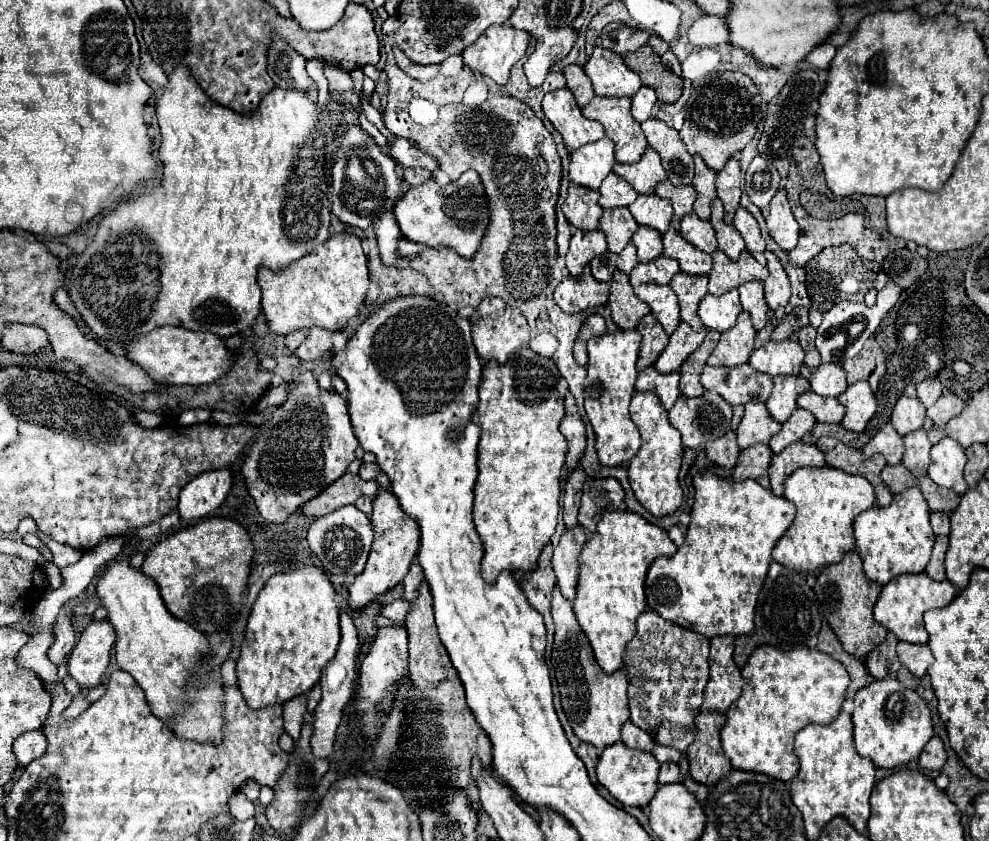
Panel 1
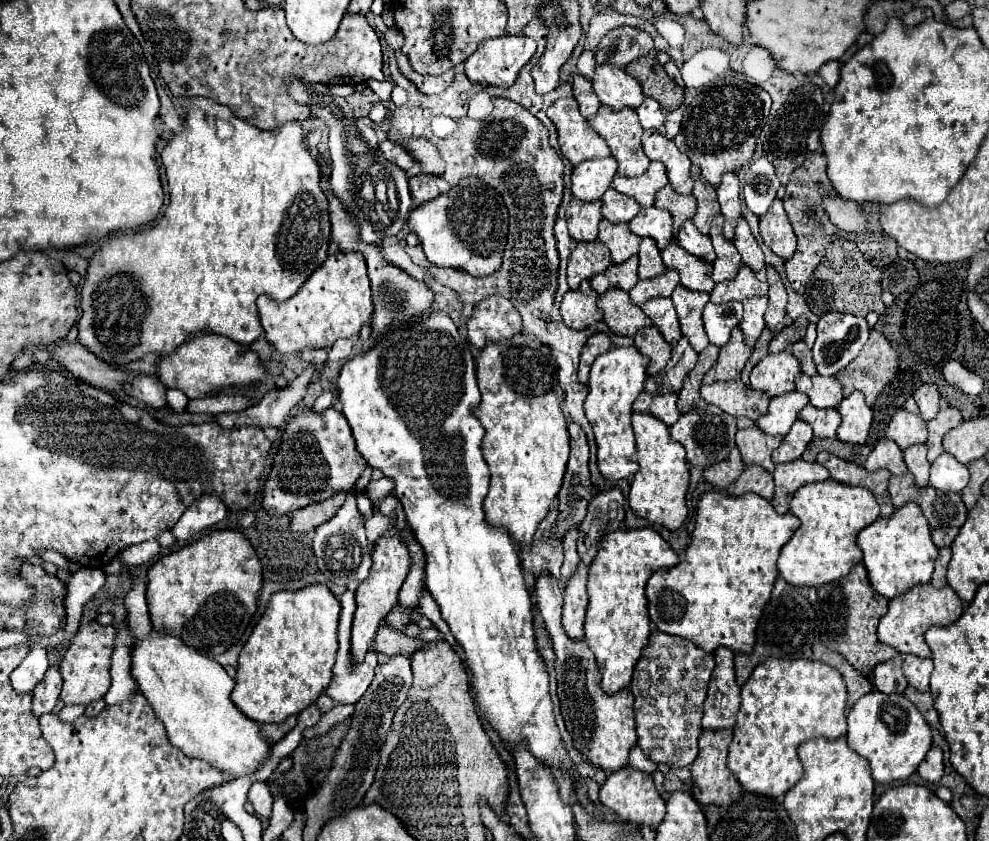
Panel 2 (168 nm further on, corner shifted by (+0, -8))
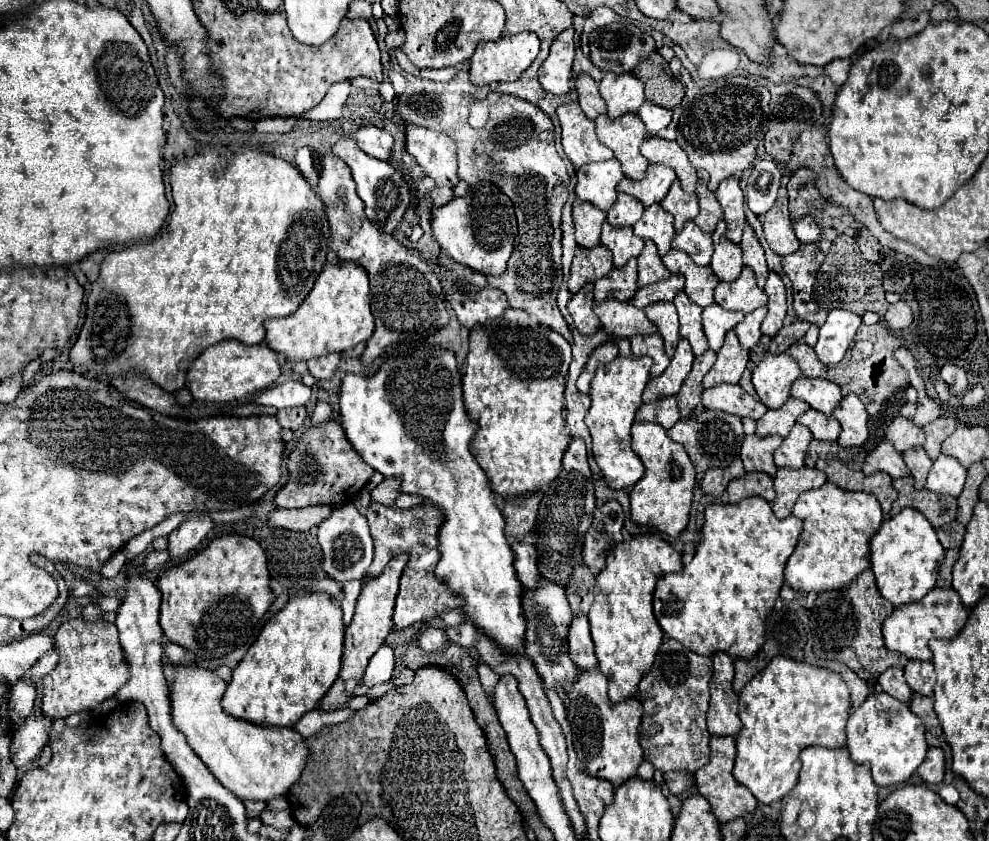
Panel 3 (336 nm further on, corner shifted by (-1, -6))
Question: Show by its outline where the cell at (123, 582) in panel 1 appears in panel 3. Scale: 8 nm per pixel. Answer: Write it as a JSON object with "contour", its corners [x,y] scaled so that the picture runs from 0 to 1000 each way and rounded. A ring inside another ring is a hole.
{"contour":[[[176,788],[174,798],[176,810],[170,812],[174,860],[229,938],[243,950],[273,952],[279,945],[287,945],[301,929],[311,902],[307,879],[301,869],[295,864],[263,864],[229,850],[222,838],[229,812],[214,795],[198,788]]]}

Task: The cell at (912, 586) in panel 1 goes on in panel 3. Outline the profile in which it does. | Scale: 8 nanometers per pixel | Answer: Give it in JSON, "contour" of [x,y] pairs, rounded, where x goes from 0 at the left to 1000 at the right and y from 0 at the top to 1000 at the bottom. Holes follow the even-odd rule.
{"contour":[[[944,698],[928,717],[916,717],[916,719],[904,724],[904,729],[892,743],[894,767],[900,774],[908,774],[908,776],[912,776],[918,784],[940,786],[942,784],[942,774],[938,769],[938,762],[942,757],[963,760],[975,746],[977,736],[979,736],[979,724],[973,719],[969,705],[965,700]]]}

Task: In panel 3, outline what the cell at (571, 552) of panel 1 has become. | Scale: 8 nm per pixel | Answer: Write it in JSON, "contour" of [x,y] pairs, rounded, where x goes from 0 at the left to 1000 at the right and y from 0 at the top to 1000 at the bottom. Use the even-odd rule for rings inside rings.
{"contour":[[[593,731],[578,734],[576,748],[574,748],[574,779],[580,786],[580,791],[586,795],[603,793],[603,788],[605,788],[601,781],[601,767],[599,767]]]}

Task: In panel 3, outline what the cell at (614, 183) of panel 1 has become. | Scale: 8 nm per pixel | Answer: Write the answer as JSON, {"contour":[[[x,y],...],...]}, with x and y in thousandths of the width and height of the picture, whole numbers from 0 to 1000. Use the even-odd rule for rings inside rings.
{"contour":[[[625,229],[623,241],[615,249],[613,263],[621,270],[639,270],[651,253],[651,244],[633,229]]]}

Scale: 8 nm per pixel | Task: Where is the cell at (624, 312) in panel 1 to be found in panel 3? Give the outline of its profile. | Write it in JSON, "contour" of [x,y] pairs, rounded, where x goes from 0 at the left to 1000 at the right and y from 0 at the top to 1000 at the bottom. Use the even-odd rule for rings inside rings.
{"contour":[[[613,356],[601,363],[601,372],[605,375],[611,394],[621,401],[637,403],[641,398],[655,398],[663,394],[663,386],[653,377],[653,372],[635,358]]]}

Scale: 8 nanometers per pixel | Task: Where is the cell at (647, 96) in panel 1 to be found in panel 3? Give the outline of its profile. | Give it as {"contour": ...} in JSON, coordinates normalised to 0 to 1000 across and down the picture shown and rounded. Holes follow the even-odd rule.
{"contour":[[[651,122],[647,127],[645,137],[651,144],[655,158],[659,158],[659,161],[665,161],[665,156],[671,153],[677,146],[677,141],[679,141],[679,132],[677,130],[669,130],[663,122]]]}

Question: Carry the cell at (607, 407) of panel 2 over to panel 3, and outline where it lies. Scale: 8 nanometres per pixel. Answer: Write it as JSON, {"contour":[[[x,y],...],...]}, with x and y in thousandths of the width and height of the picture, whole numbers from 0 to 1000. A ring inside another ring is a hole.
{"contour":[[[625,422],[619,432],[605,436],[599,451],[597,460],[599,484],[593,493],[593,505],[599,517],[601,546],[609,558],[613,574],[619,581],[635,581],[651,565],[651,553],[637,532],[637,508],[645,484],[649,482],[649,465],[657,453],[657,434],[659,434],[657,424]]]}

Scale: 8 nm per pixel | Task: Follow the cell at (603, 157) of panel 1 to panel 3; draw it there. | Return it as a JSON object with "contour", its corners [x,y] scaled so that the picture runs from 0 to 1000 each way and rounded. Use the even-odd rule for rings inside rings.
{"contour":[[[623,189],[595,194],[582,203],[582,232],[586,239],[595,239],[609,251],[615,251],[623,237],[623,220],[631,210]]]}

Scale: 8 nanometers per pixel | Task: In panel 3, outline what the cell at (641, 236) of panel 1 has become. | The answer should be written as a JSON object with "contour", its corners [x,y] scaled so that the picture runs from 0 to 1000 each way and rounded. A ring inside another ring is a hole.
{"contour":[[[653,287],[651,296],[645,306],[645,341],[669,334],[675,327],[677,327],[677,322],[671,317],[671,313],[661,294],[661,287]]]}

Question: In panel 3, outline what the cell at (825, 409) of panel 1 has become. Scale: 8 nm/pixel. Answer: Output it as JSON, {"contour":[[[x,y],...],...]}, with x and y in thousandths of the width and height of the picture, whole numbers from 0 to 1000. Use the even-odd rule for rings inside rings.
{"contour":[[[817,486],[813,493],[809,493],[807,503],[815,505],[821,512],[823,522],[829,524],[845,524],[849,517],[849,503],[841,493],[827,491],[825,486]]]}

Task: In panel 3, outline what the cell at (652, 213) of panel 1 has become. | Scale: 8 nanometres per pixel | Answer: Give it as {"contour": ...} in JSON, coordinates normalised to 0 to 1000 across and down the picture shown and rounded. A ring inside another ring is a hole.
{"contour":[[[657,244],[651,249],[651,256],[641,265],[641,277],[649,284],[659,284],[665,294],[665,303],[673,303],[681,282],[681,260],[669,244]]]}

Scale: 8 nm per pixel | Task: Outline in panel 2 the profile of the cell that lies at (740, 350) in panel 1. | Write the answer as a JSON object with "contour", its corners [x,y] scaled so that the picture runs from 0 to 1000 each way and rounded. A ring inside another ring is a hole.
{"contour":[[[747,389],[739,394],[739,403],[733,413],[729,413],[729,422],[725,432],[717,439],[717,446],[711,448],[711,455],[721,455],[723,453],[745,453],[749,451],[751,434],[759,424],[759,413],[753,410],[751,396]]]}

